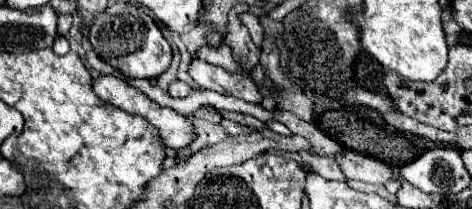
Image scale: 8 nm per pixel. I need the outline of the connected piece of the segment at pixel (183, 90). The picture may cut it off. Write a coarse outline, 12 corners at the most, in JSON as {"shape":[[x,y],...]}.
{"shape":[[174,80],[168,94],[174,98],[186,98],[194,92],[188,84]]}

